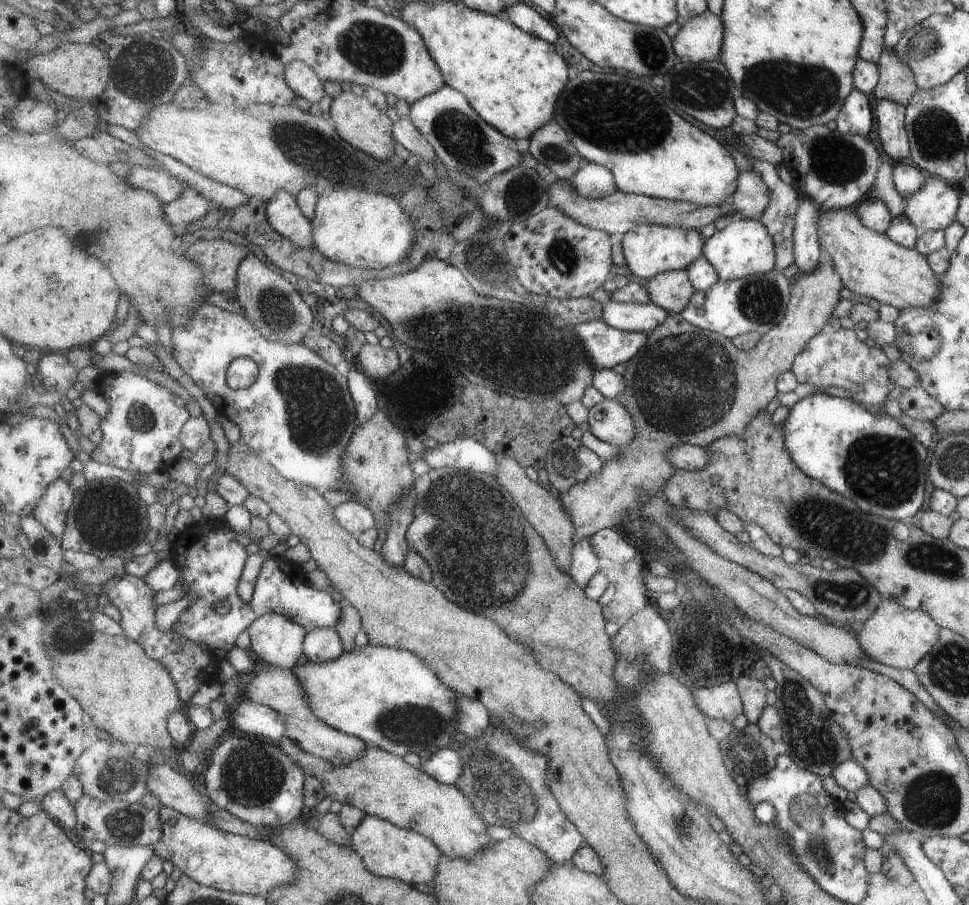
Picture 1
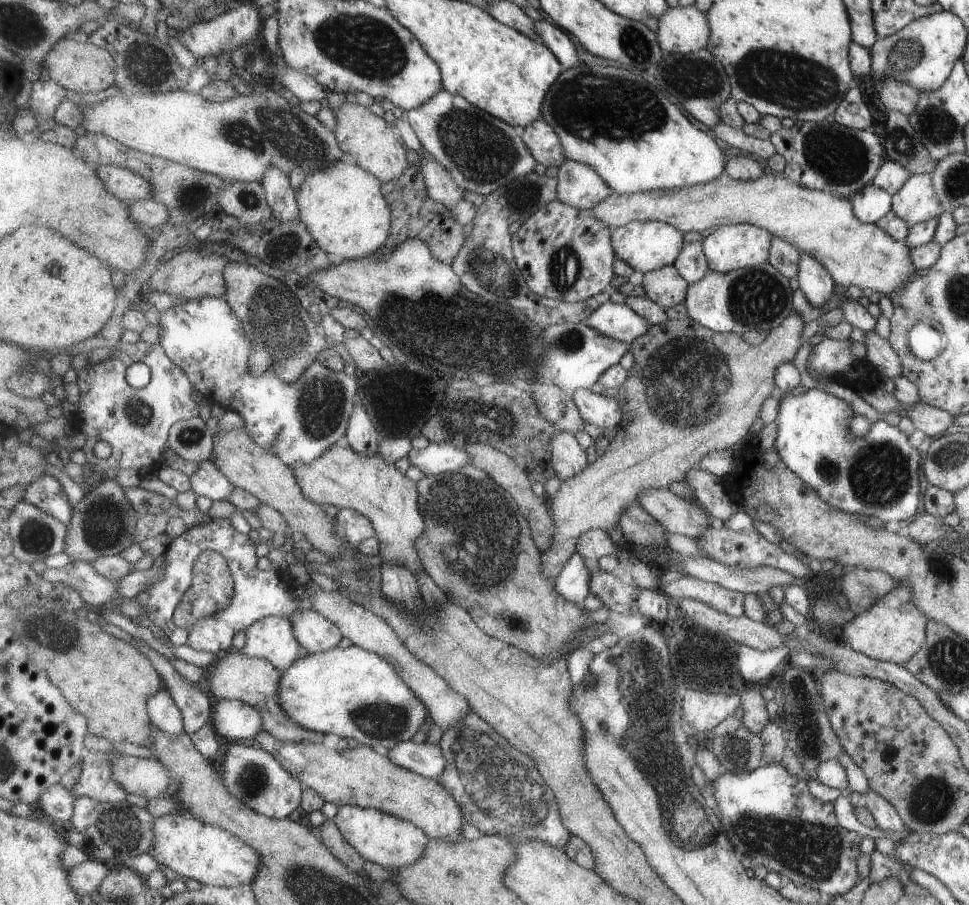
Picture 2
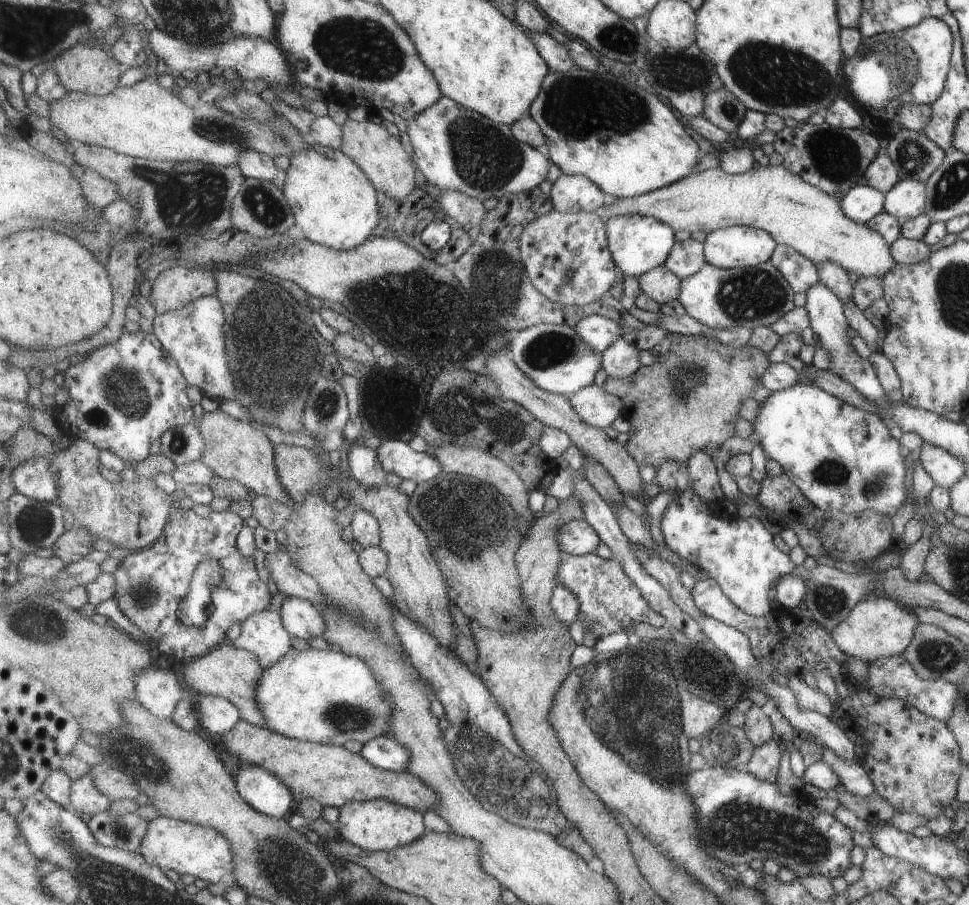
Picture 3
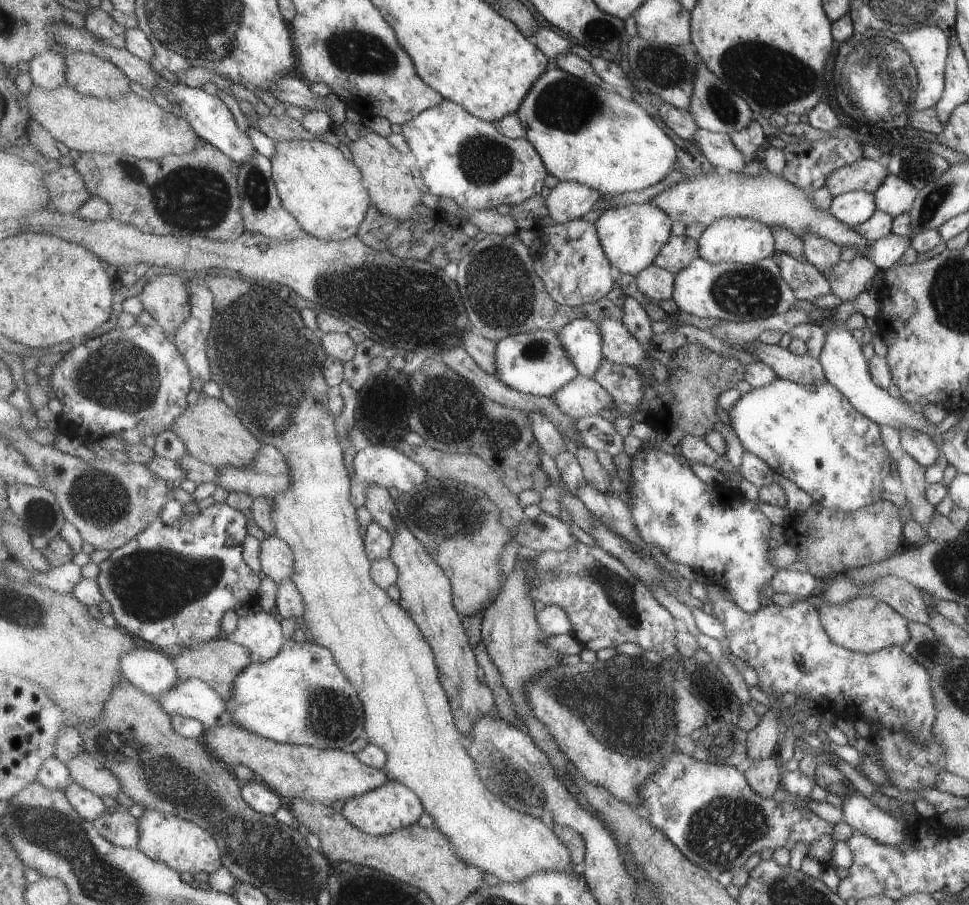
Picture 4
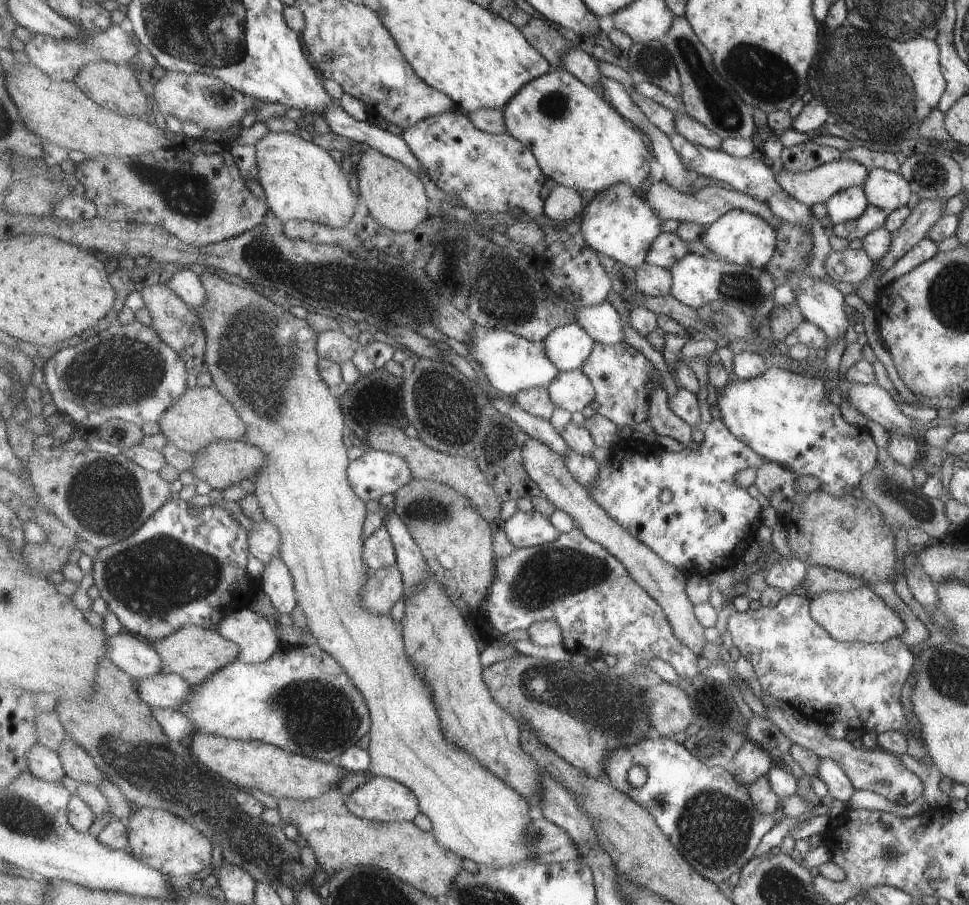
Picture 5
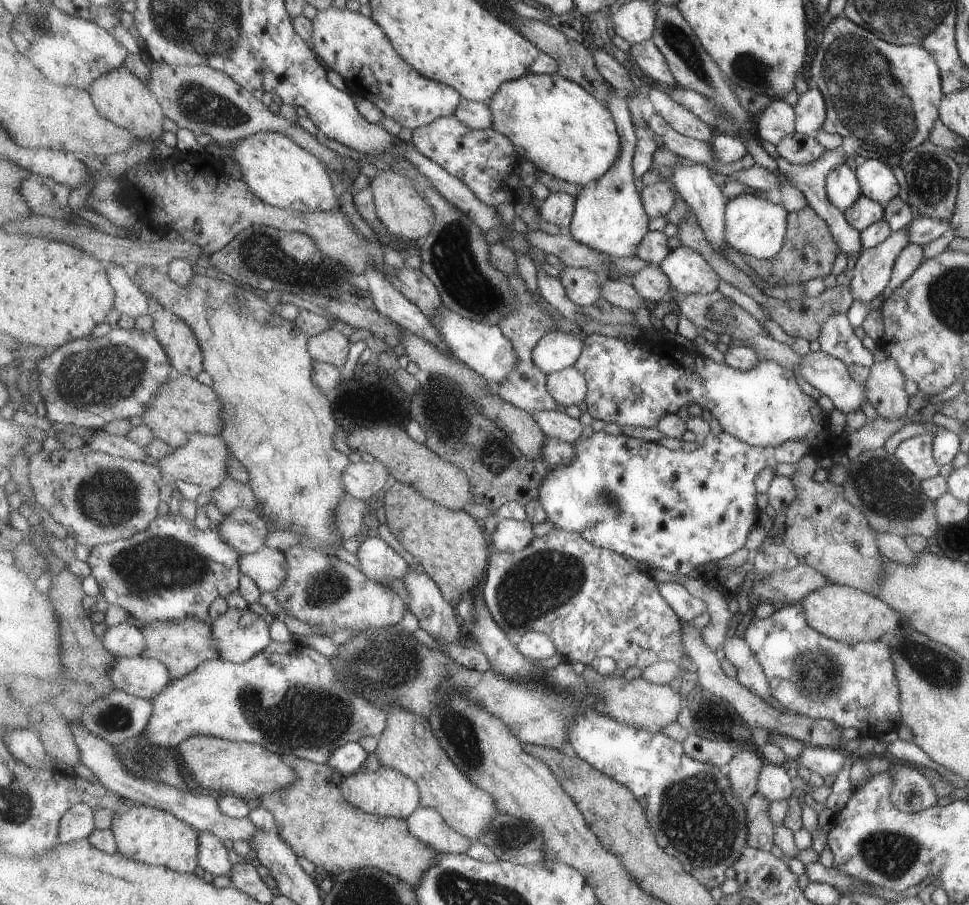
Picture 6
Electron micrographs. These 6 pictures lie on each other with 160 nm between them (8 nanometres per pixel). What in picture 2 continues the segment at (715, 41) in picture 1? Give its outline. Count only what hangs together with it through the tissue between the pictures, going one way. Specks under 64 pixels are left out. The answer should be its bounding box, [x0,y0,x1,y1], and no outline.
[659,6,711,54]

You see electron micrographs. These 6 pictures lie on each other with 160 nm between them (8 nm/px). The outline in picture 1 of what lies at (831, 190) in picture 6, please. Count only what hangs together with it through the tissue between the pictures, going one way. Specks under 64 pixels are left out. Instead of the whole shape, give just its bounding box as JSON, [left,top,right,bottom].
[853,194,892,234]

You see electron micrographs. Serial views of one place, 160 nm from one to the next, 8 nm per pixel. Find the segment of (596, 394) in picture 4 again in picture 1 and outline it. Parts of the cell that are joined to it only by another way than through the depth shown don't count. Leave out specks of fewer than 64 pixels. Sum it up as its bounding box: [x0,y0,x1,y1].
[589,397,635,446]

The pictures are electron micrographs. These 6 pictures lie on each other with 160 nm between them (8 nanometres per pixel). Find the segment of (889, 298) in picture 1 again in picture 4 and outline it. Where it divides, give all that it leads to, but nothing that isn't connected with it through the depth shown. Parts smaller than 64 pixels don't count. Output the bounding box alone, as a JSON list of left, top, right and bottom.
[650,168,869,255]

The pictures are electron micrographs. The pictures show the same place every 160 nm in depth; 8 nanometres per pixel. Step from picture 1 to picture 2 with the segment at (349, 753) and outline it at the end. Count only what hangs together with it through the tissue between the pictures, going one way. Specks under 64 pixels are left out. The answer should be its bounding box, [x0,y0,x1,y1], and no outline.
[205,650,325,743]

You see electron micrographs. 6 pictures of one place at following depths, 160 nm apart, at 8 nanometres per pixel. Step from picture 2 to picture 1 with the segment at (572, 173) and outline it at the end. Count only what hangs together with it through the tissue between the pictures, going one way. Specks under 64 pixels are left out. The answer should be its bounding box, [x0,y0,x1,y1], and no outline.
[569,163,619,199]

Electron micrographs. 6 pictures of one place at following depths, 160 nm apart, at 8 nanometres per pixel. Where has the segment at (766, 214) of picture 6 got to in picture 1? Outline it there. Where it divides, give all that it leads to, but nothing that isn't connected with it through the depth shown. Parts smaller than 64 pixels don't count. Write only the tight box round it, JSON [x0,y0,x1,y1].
[704,217,776,280]

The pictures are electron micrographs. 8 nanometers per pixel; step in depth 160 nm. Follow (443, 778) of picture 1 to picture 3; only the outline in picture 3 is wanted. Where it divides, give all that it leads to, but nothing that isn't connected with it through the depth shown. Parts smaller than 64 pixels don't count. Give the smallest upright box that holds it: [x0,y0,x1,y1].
[360,735,411,771]

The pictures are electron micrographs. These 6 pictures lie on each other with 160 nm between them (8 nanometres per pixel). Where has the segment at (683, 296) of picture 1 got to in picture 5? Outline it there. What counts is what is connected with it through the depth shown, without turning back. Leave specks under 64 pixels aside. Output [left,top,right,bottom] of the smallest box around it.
[635,262,672,297]

